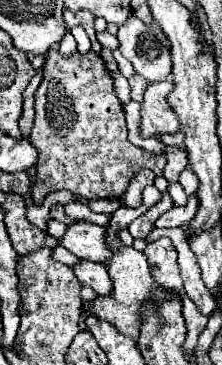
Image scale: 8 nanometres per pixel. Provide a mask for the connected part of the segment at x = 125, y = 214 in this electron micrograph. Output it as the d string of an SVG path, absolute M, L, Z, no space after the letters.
M150 185L144 189L144 205L138 207L138 209L132 209L132 207L126 207L122 205L120 209L116 209L112 213L112 219L110 219L110 245L114 245L114 261L110 261L108 267L108 273L114 281L114 291L110 297L98 297L94 303L92 303L92 313L98 315L100 319L104 321L110 321L120 333L124 335L130 335L134 341L138 341L138 333L140 333L140 327L142 327L142 317L140 317L140 309L146 305L146 303L160 303L160 301L170 301L172 293L168 289L162 289L154 277L150 277L150 269L148 269L148 261L144 257L144 253L140 251L130 251L130 247L122 245L116 231L122 229L122 227L128 227L136 217L140 217L142 213L146 213L146 209L150 205L154 205L156 201L160 199L160 191Z

